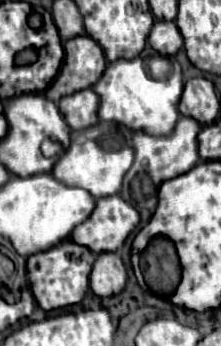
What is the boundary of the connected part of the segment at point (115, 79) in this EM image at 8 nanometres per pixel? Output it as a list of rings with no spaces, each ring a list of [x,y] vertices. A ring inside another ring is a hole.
[[[138,55],[134,59],[120,59],[108,63],[108,69],[102,73],[100,81],[92,91],[100,97],[98,117],[102,121],[116,121],[134,131],[144,131],[152,135],[170,133],[180,117],[178,99],[184,87],[180,65],[174,63],[172,75],[168,79],[154,79],[144,69],[144,59]]]

